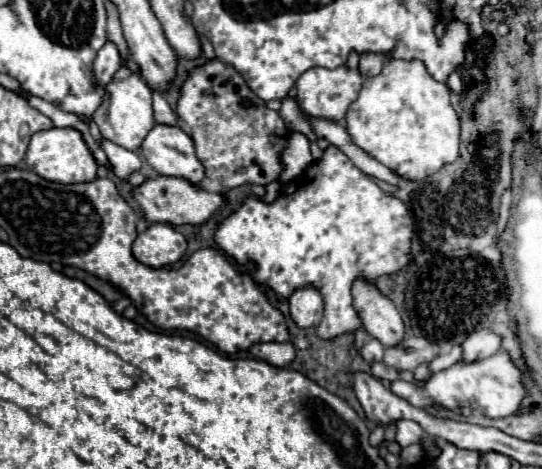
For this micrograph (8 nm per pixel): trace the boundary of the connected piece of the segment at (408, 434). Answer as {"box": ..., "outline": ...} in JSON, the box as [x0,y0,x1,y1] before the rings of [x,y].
{"box":[396,420,422,448],"outline":[[[398,420],[398,434],[396,434],[396,442],[400,444],[400,448],[406,448],[410,444],[418,444],[422,442],[422,426],[418,426],[418,422],[410,422],[410,420]]]}

